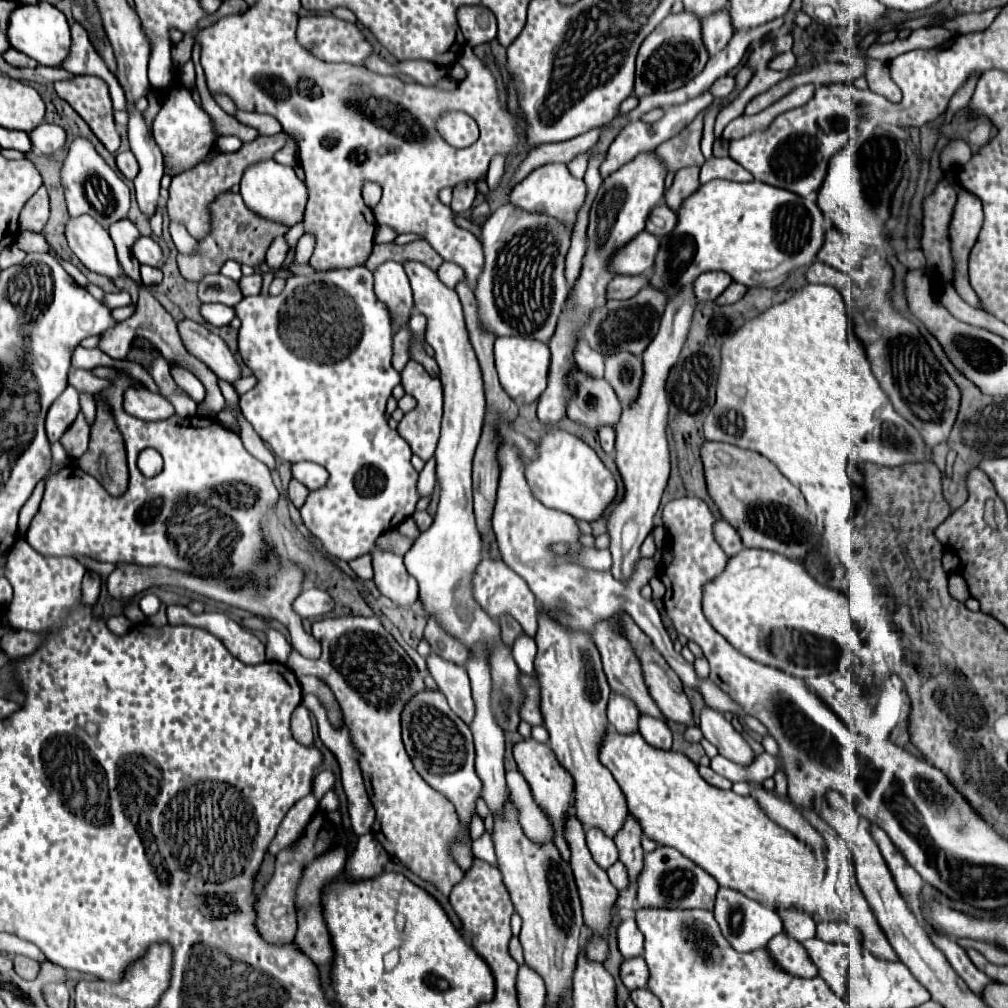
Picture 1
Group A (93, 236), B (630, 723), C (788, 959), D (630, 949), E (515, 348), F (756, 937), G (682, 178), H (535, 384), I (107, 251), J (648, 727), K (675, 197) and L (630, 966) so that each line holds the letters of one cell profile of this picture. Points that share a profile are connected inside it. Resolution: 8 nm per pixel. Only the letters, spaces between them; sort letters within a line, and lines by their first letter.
A I
B
C
D
E H
F
G K
J
L

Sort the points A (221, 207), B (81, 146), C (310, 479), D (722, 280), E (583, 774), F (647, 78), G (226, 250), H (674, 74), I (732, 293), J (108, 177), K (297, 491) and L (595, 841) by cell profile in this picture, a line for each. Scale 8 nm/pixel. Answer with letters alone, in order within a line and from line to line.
A G
B J
C
D
E
F H
I
K
L

